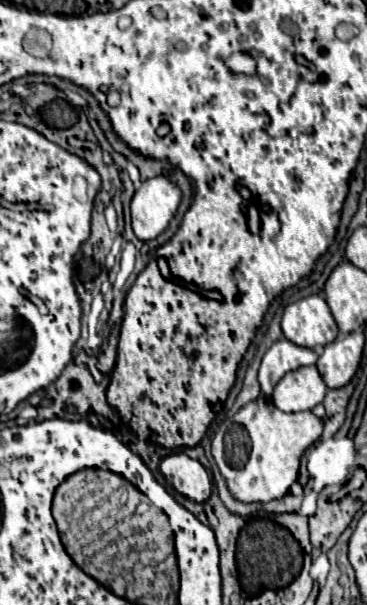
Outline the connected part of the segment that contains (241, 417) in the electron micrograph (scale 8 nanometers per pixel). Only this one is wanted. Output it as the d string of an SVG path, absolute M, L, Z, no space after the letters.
M260 395L258 399L244 405L232 419L226 419L220 425L218 433L212 439L212 455L234 499L238 499L240 503L256 503L256 501L268 503L272 499L282 499L290 491L292 483L298 479L302 453L312 443L316 443L320 435L322 435L322 419L318 419L312 411L284 413L274 405L270 397Z

